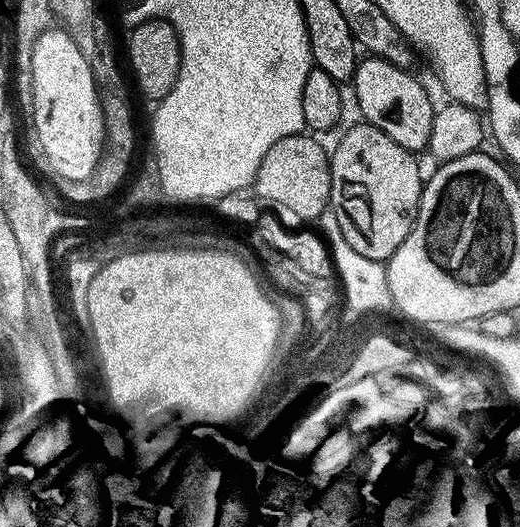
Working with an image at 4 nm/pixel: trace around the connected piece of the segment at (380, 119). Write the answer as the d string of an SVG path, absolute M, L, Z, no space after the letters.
M363 59L356 63L353 81L355 100L359 103L360 114L363 115L360 117L366 123L377 126L377 130L389 134L389 138L393 138L397 146L405 146L405 150L416 154L422 153L430 142L430 128L436 113L426 90L402 68L384 60Z

